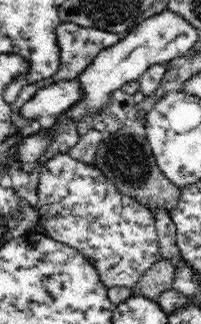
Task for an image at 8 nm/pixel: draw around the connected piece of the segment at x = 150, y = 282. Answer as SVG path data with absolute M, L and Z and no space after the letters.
M168 260L158 261L152 268L148 269L138 283L131 287L134 296L147 296L155 299L164 291L172 289L175 268Z

